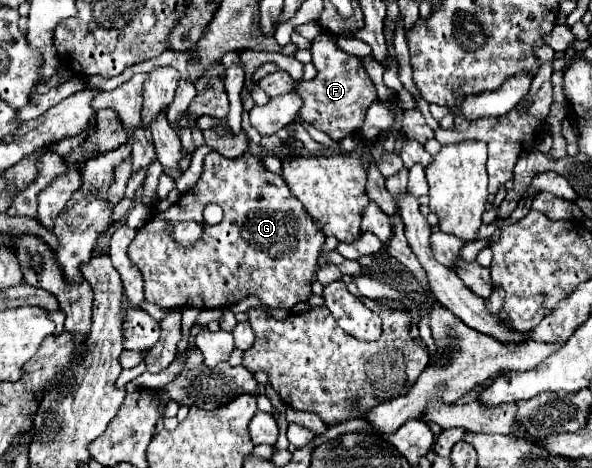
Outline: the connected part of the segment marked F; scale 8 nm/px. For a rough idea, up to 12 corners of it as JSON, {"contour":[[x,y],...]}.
{"contour":[[312,40],[300,118],[332,140],[358,134],[378,100],[362,60]]}

